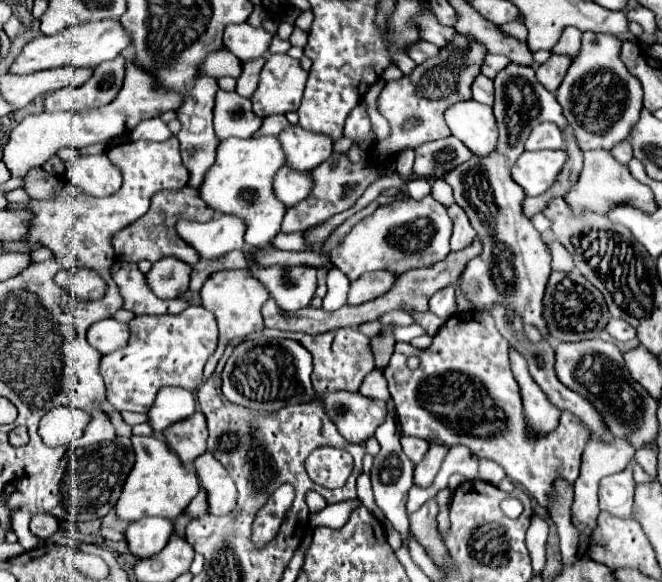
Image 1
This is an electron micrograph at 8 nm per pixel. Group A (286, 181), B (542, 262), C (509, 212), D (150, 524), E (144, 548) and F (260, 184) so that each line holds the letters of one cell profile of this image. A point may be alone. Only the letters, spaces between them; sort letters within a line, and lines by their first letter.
A
B C
D E
F

